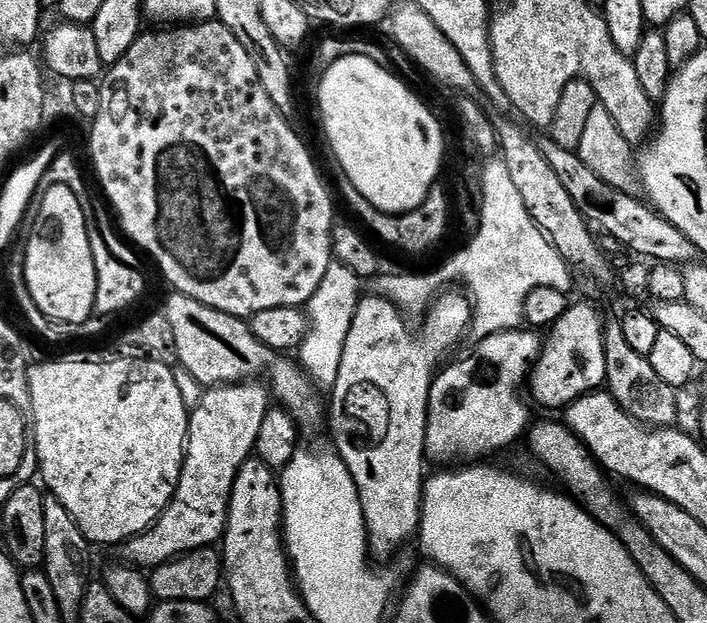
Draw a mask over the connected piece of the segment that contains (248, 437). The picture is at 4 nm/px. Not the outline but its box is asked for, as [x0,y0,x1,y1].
[123,382,270,570]

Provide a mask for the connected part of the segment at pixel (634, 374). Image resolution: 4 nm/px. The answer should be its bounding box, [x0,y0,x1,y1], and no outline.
[604,319,680,426]

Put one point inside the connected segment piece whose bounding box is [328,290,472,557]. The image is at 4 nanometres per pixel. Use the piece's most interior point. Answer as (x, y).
(380, 399)

